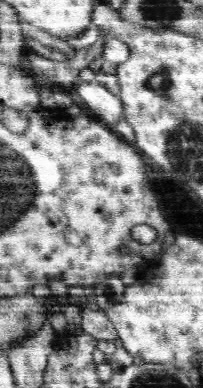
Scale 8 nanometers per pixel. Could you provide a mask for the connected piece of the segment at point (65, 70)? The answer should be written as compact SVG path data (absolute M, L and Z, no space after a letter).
M105 34L94 45L76 51L74 59L70 59L70 61L56 63L56 61L50 61L50 59L38 57L36 53L28 53L28 59L32 59L32 63L28 63L26 71L32 71L32 75L36 75L36 79L40 79L40 83L46 83L46 81L52 83L56 91L68 89L68 87L72 87L72 83L78 77L78 73L82 69L86 69L90 65L90 61L98 57L108 37L110 36Z

